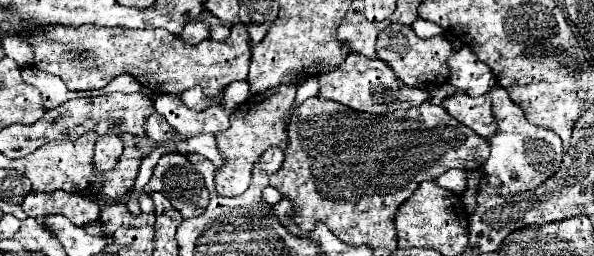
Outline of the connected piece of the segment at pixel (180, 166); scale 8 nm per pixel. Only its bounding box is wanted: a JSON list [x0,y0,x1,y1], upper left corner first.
[142,153,208,219]

